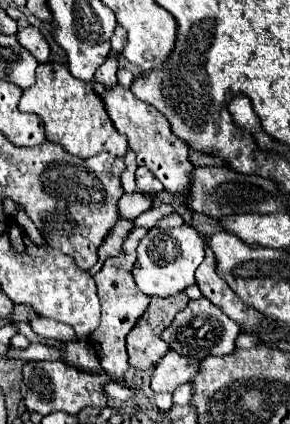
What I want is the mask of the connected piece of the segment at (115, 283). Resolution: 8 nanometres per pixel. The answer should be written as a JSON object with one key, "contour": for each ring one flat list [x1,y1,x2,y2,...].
{"contour":[[145,227,133,229,131,235,125,239,123,253,113,259,107,259,103,269,93,277,97,283,97,293,101,297,101,325,91,335,91,345,95,347,95,353,97,353,103,369,117,379,123,379,129,369,129,358,127,351,125,351,125,337,149,305,149,295,141,293,135,279,133,279,133,267,137,261,137,245,143,239,143,235,147,235]]}

